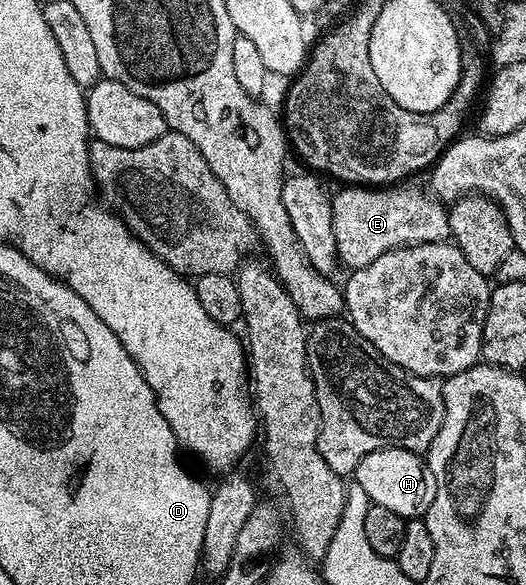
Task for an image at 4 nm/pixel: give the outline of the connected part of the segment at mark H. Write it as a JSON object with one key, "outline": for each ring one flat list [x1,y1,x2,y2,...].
{"outline":[[384,447,375,449,375,453,367,453,367,457,359,461,355,483,367,493,372,506,391,509,391,513,399,513,406,521,425,516,433,500,433,474,428,462,418,452,398,447]]}

